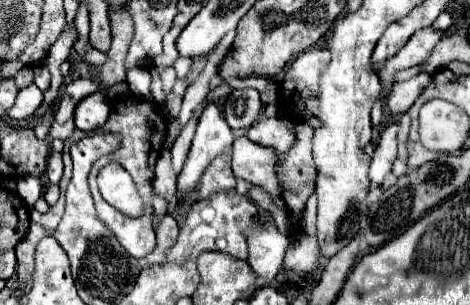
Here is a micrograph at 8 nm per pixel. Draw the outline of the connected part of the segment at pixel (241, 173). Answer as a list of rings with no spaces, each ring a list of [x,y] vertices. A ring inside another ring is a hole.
[[[238,136],[234,138],[230,156],[232,156],[232,172],[236,178],[242,178],[250,184],[264,186],[268,192],[272,192],[278,204],[286,210],[286,204],[282,200],[282,188],[276,178],[278,156],[272,148],[256,146],[246,136]]]

